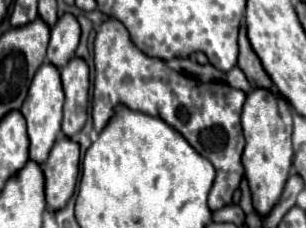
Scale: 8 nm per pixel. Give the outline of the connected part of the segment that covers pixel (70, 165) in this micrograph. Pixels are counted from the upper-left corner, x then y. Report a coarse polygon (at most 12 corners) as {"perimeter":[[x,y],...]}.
{"perimeter":[[60,134],[42,170],[60,210],[78,182],[80,144]]}

